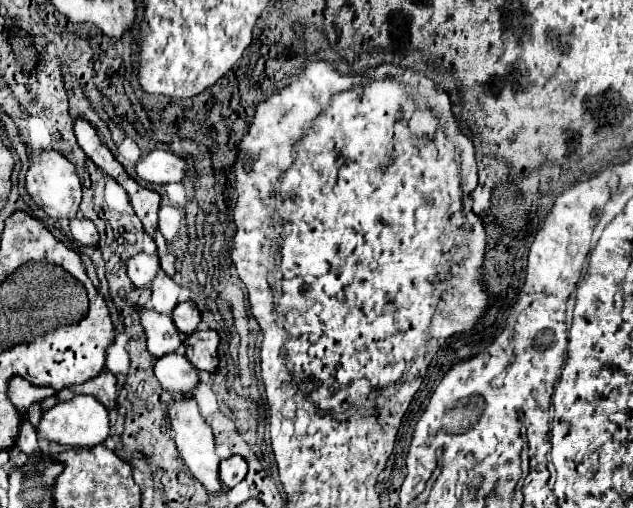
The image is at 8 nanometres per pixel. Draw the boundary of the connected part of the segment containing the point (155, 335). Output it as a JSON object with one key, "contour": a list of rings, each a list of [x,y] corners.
{"contour":[[[142,309],[140,325],[146,335],[146,347],[154,357],[168,355],[182,345],[180,333],[170,315],[156,313],[152,309]]]}

